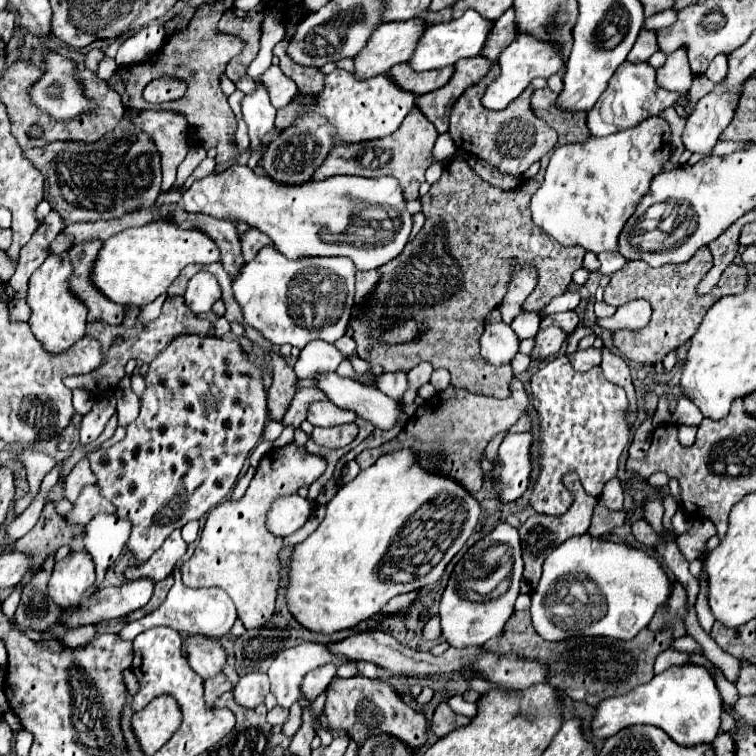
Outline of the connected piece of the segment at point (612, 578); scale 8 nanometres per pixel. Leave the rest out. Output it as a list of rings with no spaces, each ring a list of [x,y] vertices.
[[[587,532],[567,538],[547,556],[543,564],[543,576],[535,592],[531,594],[531,622],[535,630],[549,640],[569,636],[609,636],[629,640],[651,622],[657,608],[661,608],[669,600],[671,592],[673,582],[667,578],[663,566],[653,556],[647,556],[647,552],[629,544],[611,542],[605,538],[591,536]]]

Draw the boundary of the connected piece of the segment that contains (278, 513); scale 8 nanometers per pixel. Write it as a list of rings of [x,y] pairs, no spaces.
[[[293,494],[289,498],[279,498],[267,514],[267,526],[277,536],[289,536],[297,532],[313,514],[317,502]]]

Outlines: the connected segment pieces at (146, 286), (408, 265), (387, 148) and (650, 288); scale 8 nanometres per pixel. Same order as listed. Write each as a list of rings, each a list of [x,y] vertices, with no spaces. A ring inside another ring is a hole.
[[[159,218],[139,228],[129,228],[103,242],[97,256],[93,280],[95,286],[113,302],[131,300],[135,304],[125,306],[147,306],[155,298],[167,292],[179,272],[189,264],[213,264],[221,260],[217,244],[199,228],[181,228],[169,218]]]
[[[459,156],[453,158],[443,170],[443,176],[431,184],[431,190],[421,198],[425,214],[423,228],[405,244],[397,258],[377,268],[381,274],[379,282],[351,316],[359,358],[383,366],[385,372],[409,372],[419,362],[427,360],[433,368],[447,368],[451,372],[451,386],[455,388],[493,398],[511,396],[511,365],[498,368],[485,362],[479,354],[479,338],[487,314],[501,304],[513,272],[523,266],[533,266],[539,276],[523,310],[545,308],[555,296],[567,290],[573,272],[581,268],[585,256],[581,246],[565,248],[531,222],[529,200],[541,186],[547,164],[549,156],[541,158],[539,174],[507,192],[477,178],[471,166],[459,160]],[[409,318],[421,326],[419,336],[403,344],[379,342],[379,336],[387,328],[405,324]]]
[[[411,110],[401,122],[401,126],[385,138],[365,140],[365,142],[355,142],[355,144],[337,142],[327,154],[327,158],[323,160],[323,164],[313,172],[313,178],[321,180],[321,178],[335,176],[335,174],[353,174],[353,176],[367,176],[367,178],[393,176],[399,180],[405,200],[417,200],[419,186],[425,182],[425,170],[433,162],[431,150],[433,150],[437,136],[439,134],[435,126],[419,110]]]
[[[701,246],[683,264],[665,264],[665,266],[659,266],[659,268],[651,268],[643,260],[635,260],[635,262],[631,260],[619,272],[615,272],[611,276],[609,286],[605,288],[605,302],[607,304],[618,308],[627,304],[627,302],[631,302],[631,300],[645,298],[645,300],[651,302],[651,308],[653,308],[653,316],[643,330],[613,332],[613,344],[617,346],[617,350],[633,362],[653,366],[653,364],[661,362],[669,350],[677,348],[679,344],[685,344],[697,332],[705,312],[719,298],[729,296],[729,294],[739,294],[739,292],[747,290],[747,282],[749,282],[747,268],[743,264],[733,262],[723,270],[721,280],[715,284],[715,288],[709,294],[699,294],[697,284],[711,270],[711,266],[713,266],[711,250],[707,246]]]

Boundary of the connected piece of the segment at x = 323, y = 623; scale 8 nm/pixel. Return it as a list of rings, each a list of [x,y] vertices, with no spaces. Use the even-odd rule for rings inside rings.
[[[397,450],[391,454],[383,454],[377,458],[377,462],[373,466],[369,466],[369,470],[359,472],[359,476],[347,484],[343,484],[339,488],[339,492],[333,496],[333,500],[327,504],[327,514],[323,518],[323,522],[319,524],[319,528],[301,544],[297,544],[297,548],[293,550],[293,560],[291,560],[291,584],[289,584],[289,592],[287,592],[287,600],[289,600],[289,610],[293,612],[293,616],[297,618],[297,622],[301,622],[301,626],[309,628],[309,630],[317,630],[317,632],[337,632],[343,628],[353,628],[357,626],[361,620],[377,614],[381,610],[381,606],[385,606],[391,598],[399,596],[399,594],[407,594],[413,590],[421,590],[425,586],[437,584],[445,566],[451,562],[451,558],[465,546],[467,538],[475,532],[475,528],[479,526],[479,518],[481,518],[481,506],[479,502],[473,498],[473,494],[463,488],[457,480],[453,480],[449,474],[441,474],[441,472],[431,472],[425,470],[419,462],[419,454],[415,450]]]

